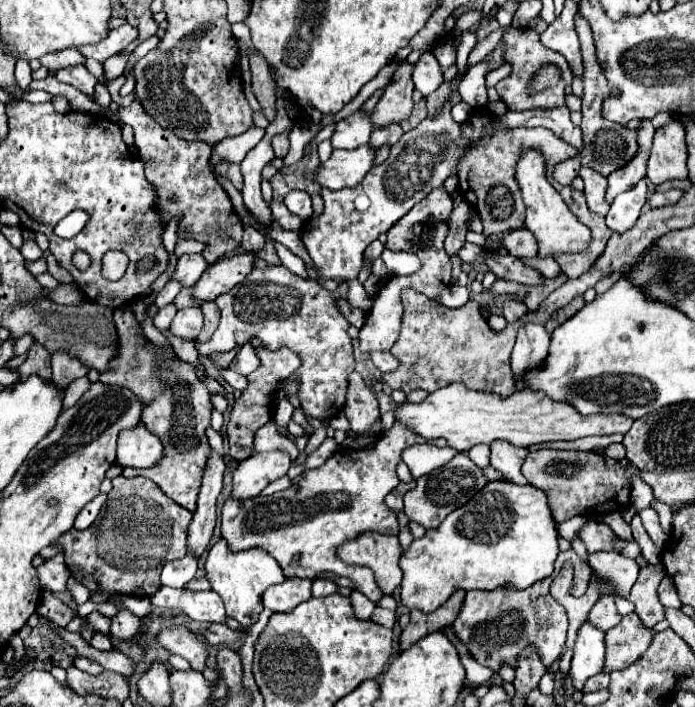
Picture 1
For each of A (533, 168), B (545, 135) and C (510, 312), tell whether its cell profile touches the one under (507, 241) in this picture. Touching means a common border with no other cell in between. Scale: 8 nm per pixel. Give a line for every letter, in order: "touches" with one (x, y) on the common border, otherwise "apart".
A: touches (534, 238)
B: touches (515, 229)
C: apart

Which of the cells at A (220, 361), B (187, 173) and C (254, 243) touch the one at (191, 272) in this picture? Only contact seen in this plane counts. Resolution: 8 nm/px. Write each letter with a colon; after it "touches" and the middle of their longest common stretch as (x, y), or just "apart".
A: apart
B: touches (205, 258)
C: apart

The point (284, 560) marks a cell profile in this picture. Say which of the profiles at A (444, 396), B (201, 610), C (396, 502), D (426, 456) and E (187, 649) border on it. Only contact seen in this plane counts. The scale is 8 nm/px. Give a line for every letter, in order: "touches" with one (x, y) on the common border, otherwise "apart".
A: touches (420, 435)
B: apart
C: touches (386, 496)
D: touches (420, 444)
E: apart

